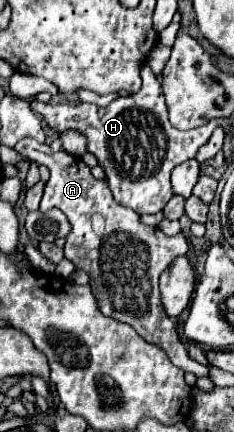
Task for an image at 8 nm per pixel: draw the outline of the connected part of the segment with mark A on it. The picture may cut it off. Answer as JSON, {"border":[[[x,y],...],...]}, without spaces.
{"border":[[[24,137],[16,143],[16,153],[50,169],[40,211],[46,213],[48,209],[56,207],[68,217],[72,233],[66,239],[64,255],[76,265],[76,269],[82,269],[90,275],[90,287],[98,301],[98,309],[106,317],[134,327],[142,339],[158,345],[176,367],[190,371],[196,377],[210,377],[210,369],[206,365],[190,359],[186,345],[182,345],[176,333],[176,325],[168,315],[164,315],[158,291],[160,273],[176,257],[188,253],[186,237],[182,233],[168,237],[156,227],[140,223],[140,217],[132,209],[126,209],[114,201],[106,181],[94,179],[82,159],[76,159],[66,151],[54,153],[48,145],[38,143],[34,137]]]}

